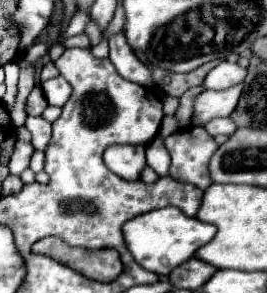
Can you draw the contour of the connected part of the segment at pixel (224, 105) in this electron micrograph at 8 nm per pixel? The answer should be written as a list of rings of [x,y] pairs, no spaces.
[[[243,83],[223,91],[203,91],[195,99],[195,125],[203,125],[215,117],[229,117],[241,97]]]

